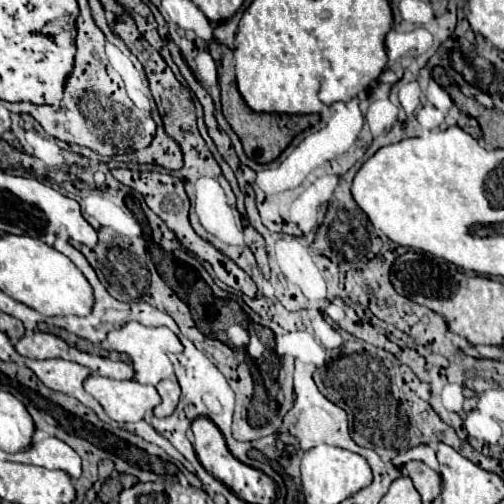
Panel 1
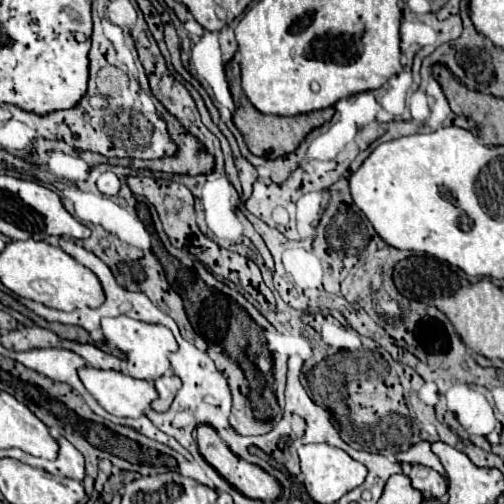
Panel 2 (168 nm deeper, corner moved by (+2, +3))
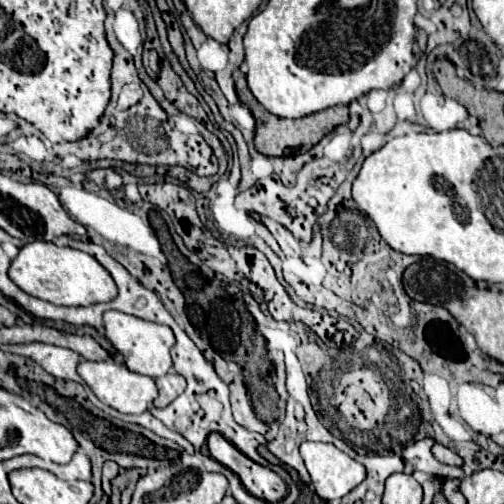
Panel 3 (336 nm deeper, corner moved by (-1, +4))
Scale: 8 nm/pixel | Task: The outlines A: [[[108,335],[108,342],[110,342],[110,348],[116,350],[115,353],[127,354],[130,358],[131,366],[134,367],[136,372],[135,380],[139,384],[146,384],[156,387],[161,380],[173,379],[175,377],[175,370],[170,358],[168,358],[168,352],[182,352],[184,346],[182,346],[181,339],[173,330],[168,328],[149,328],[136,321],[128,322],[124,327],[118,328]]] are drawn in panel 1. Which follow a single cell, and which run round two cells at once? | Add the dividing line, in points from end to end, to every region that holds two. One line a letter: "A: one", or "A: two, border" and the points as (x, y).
A: one

